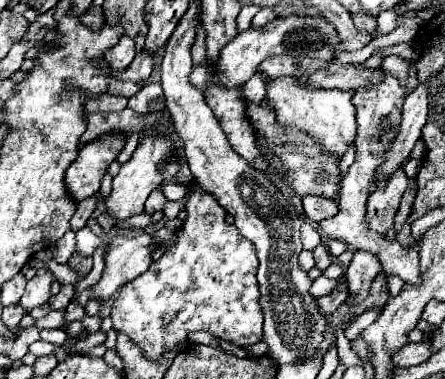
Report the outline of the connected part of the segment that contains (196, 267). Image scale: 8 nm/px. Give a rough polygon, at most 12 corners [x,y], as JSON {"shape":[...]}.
{"shape":[[190,182],[188,220],[124,284],[116,332],[158,360],[194,330],[262,340],[256,250]]}

